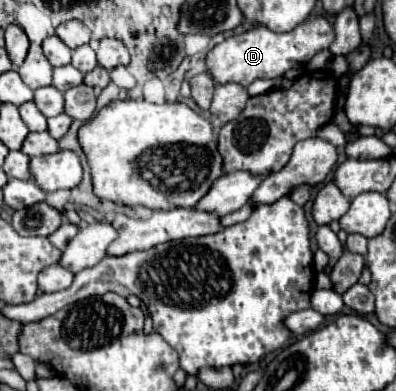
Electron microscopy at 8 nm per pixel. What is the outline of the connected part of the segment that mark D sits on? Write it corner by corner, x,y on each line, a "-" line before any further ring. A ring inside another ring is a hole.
308,17
296,29
288,33
274,33
266,25
256,25
246,33
228,37
218,43
206,57
208,71
216,79
216,83
236,81
248,87
254,79
276,79
282,77
288,69
304,67
318,51
328,49
334,41
334,27
326,17

